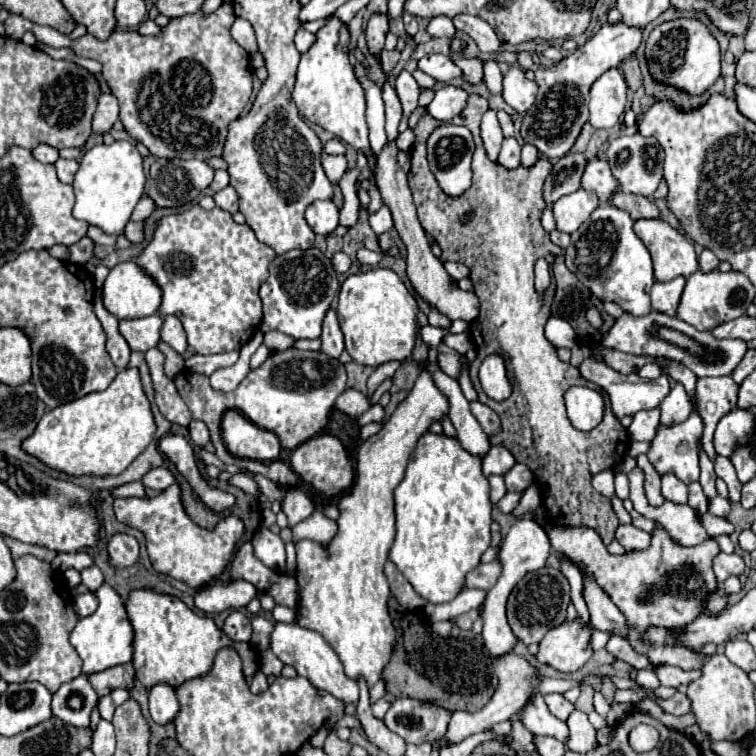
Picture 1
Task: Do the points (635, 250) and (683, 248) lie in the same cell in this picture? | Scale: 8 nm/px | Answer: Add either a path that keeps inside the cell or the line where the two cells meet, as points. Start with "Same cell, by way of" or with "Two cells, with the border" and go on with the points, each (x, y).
Two cells, with the border (635, 221), (633, 225), (634, 232), (642, 240), (648, 252), (650, 252), (654, 278), (657, 281)

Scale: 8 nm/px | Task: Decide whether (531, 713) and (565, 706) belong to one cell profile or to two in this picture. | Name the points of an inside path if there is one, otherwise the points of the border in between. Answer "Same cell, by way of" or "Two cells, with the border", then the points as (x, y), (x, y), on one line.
Two cells, with the border (543, 696), (544, 700), (546, 701), (546, 706), (548, 706), (548, 710), (550, 710), (550, 712), (554, 714), (556, 718), (566, 721)

